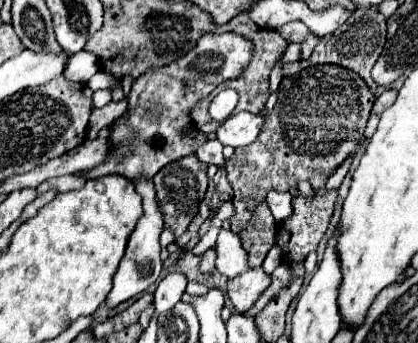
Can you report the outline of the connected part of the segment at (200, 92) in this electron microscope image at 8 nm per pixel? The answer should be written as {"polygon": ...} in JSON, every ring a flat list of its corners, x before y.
{"polygon":[[234,32,226,34,204,34,194,50,182,56,178,62,148,70,142,74,130,90,128,112,112,124,112,142,114,150,108,160,86,172,86,178,102,178,110,174,124,176,128,180,146,174,152,178,166,164,194,154,194,150,206,142,206,134,188,136,188,130,194,130,190,120,190,108,208,96,218,84,234,78,232,74,242,74,246,64,250,62,252,42]]}

